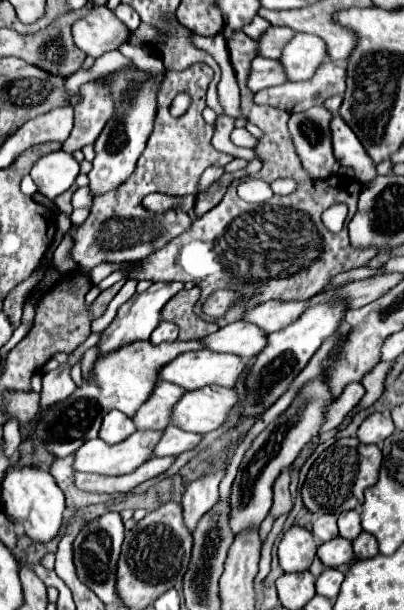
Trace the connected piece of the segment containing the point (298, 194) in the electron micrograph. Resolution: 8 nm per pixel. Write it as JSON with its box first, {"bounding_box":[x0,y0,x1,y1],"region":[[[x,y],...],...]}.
{"bounding_box":[128,32,378,328],"region":[[[234,32],[232,38],[228,38],[230,62],[242,92],[240,110],[242,114],[246,114],[248,122],[264,130],[264,136],[256,146],[256,154],[264,160],[264,166],[256,174],[256,178],[266,182],[274,182],[276,178],[292,178],[298,182],[298,188],[288,196],[272,196],[266,204],[248,204],[238,198],[236,186],[240,184],[240,180],[234,180],[216,208],[194,220],[190,230],[186,230],[182,236],[174,238],[162,250],[156,250],[138,266],[128,270],[128,278],[136,280],[196,282],[196,286],[200,288],[200,298],[194,306],[194,313],[207,322],[212,322],[212,319],[202,312],[202,304],[212,292],[220,288],[230,288],[236,292],[254,294],[254,298],[246,300],[238,308],[232,308],[216,320],[220,328],[242,320],[246,309],[268,300],[308,300],[324,286],[328,286],[336,274],[366,266],[378,254],[374,246],[370,246],[370,250],[354,250],[348,240],[348,228],[344,228],[340,234],[324,228],[320,216],[334,202],[348,204],[348,220],[356,214],[358,196],[364,186],[358,178],[346,174],[334,174],[330,176],[330,180],[310,178],[310,174],[306,174],[290,142],[286,126],[288,114],[272,106],[254,104],[254,92],[246,86],[250,62],[258,56],[254,54],[254,50],[258,50],[256,40],[250,40],[244,32]]]}

